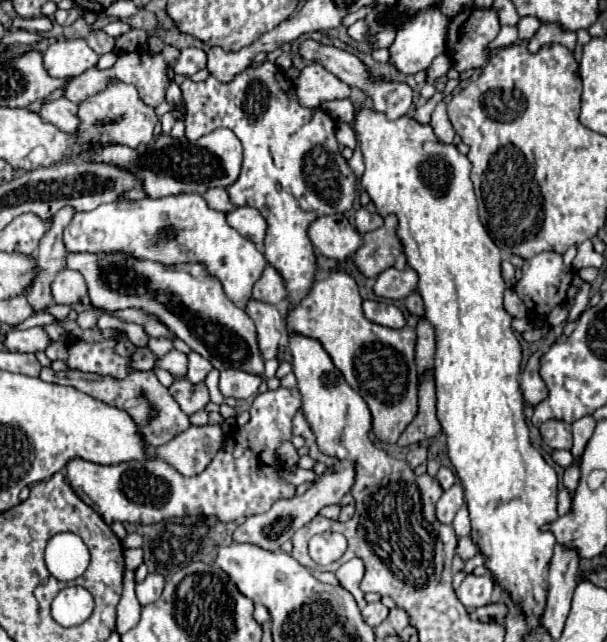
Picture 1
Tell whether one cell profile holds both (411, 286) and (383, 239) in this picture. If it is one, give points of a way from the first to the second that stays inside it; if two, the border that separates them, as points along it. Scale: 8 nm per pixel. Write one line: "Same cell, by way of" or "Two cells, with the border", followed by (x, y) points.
Two cells, with the border (373, 281), (382, 272), (384, 272), (384, 270), (387, 270), (388, 268), (397, 268), (400, 270), (405, 270), (408, 266)

